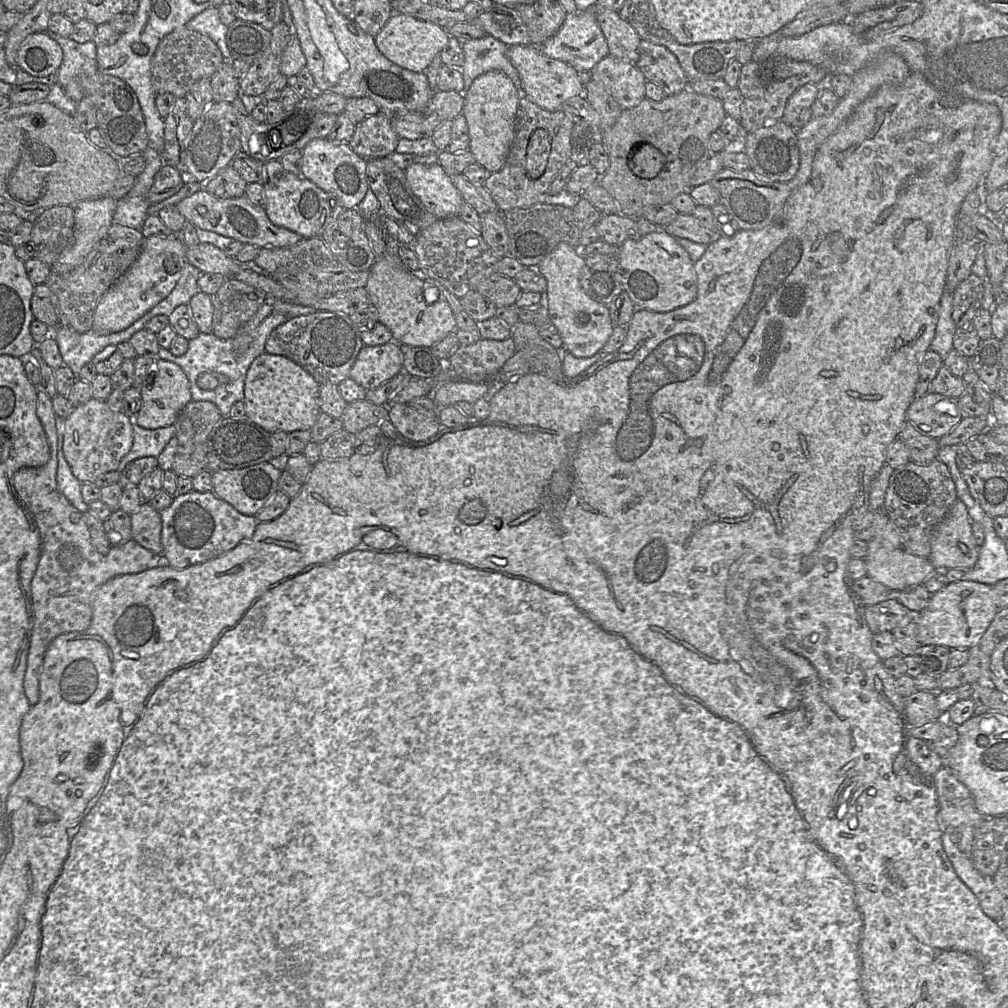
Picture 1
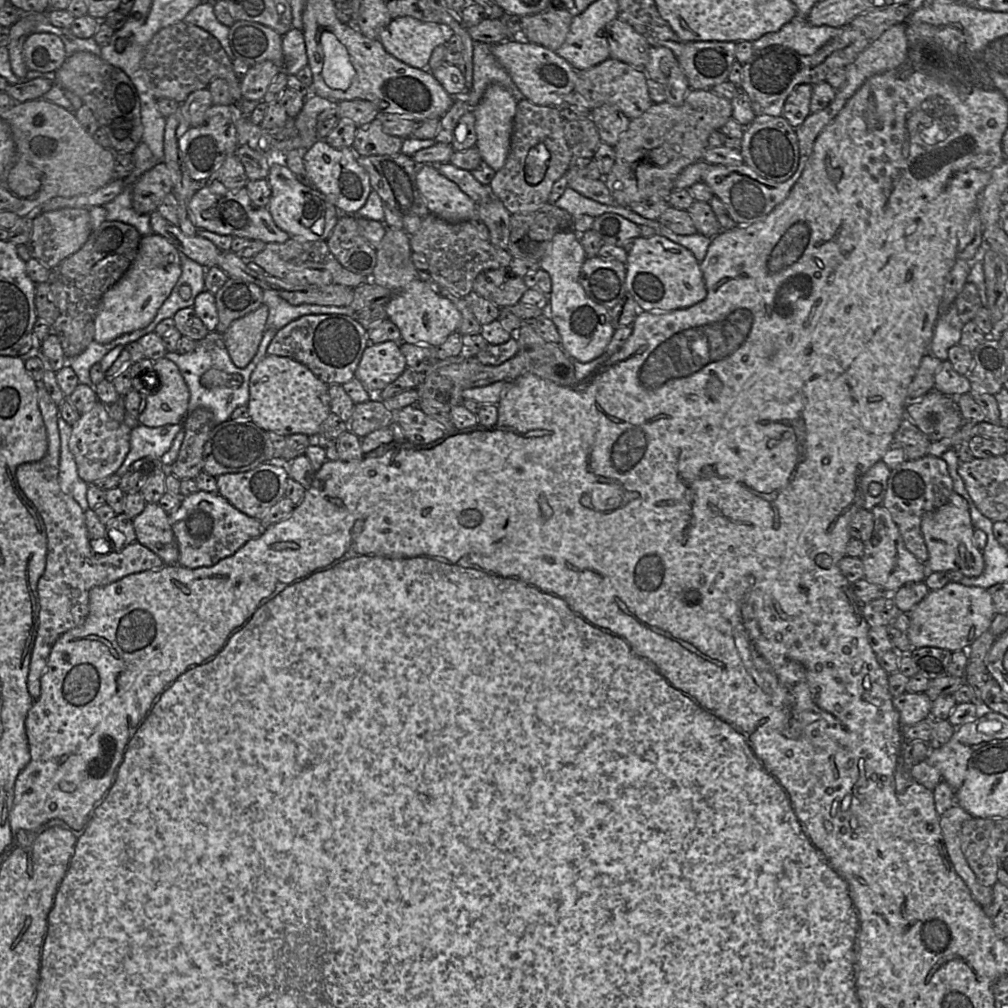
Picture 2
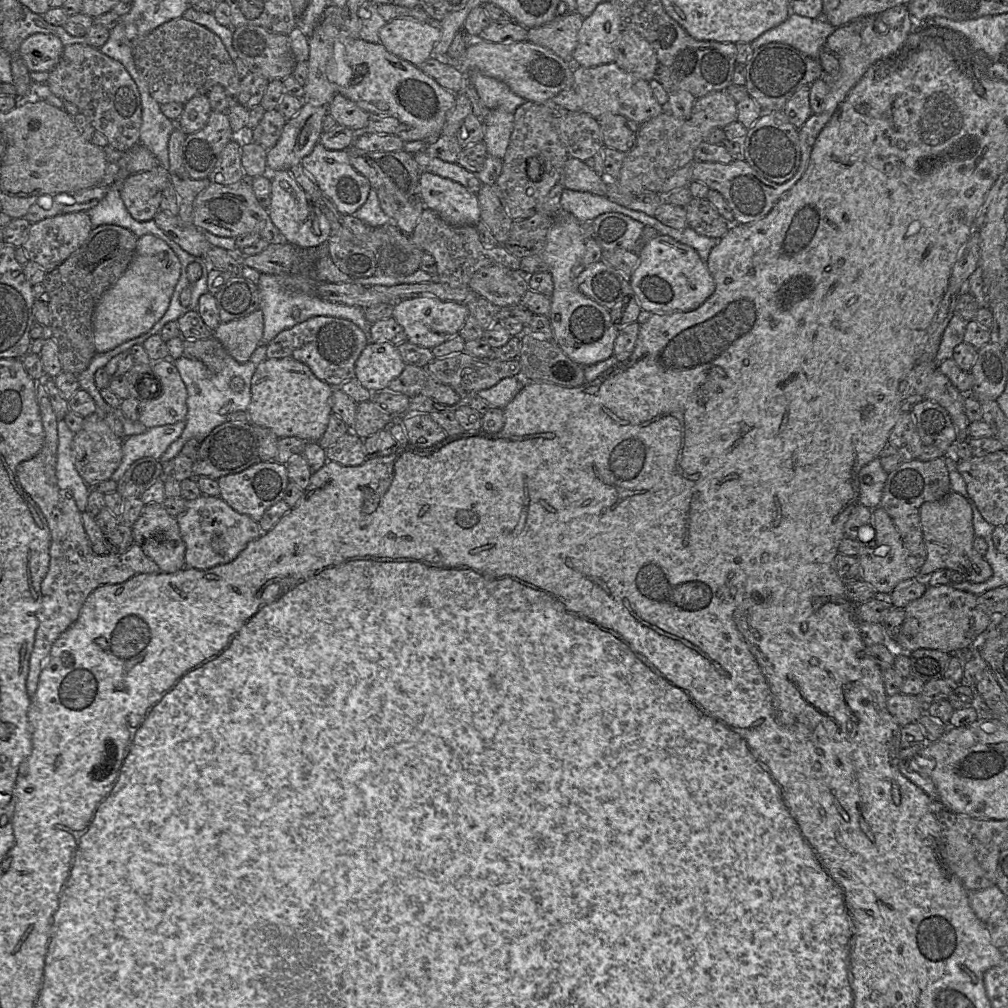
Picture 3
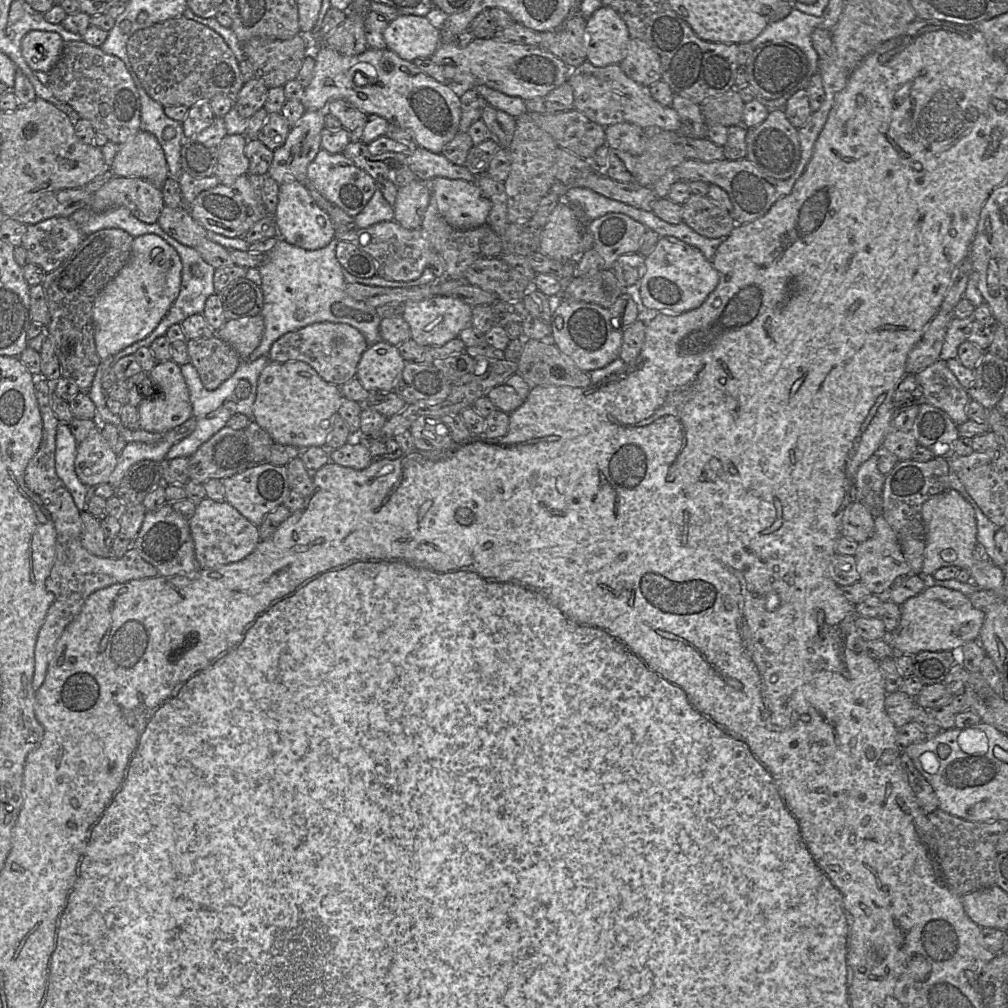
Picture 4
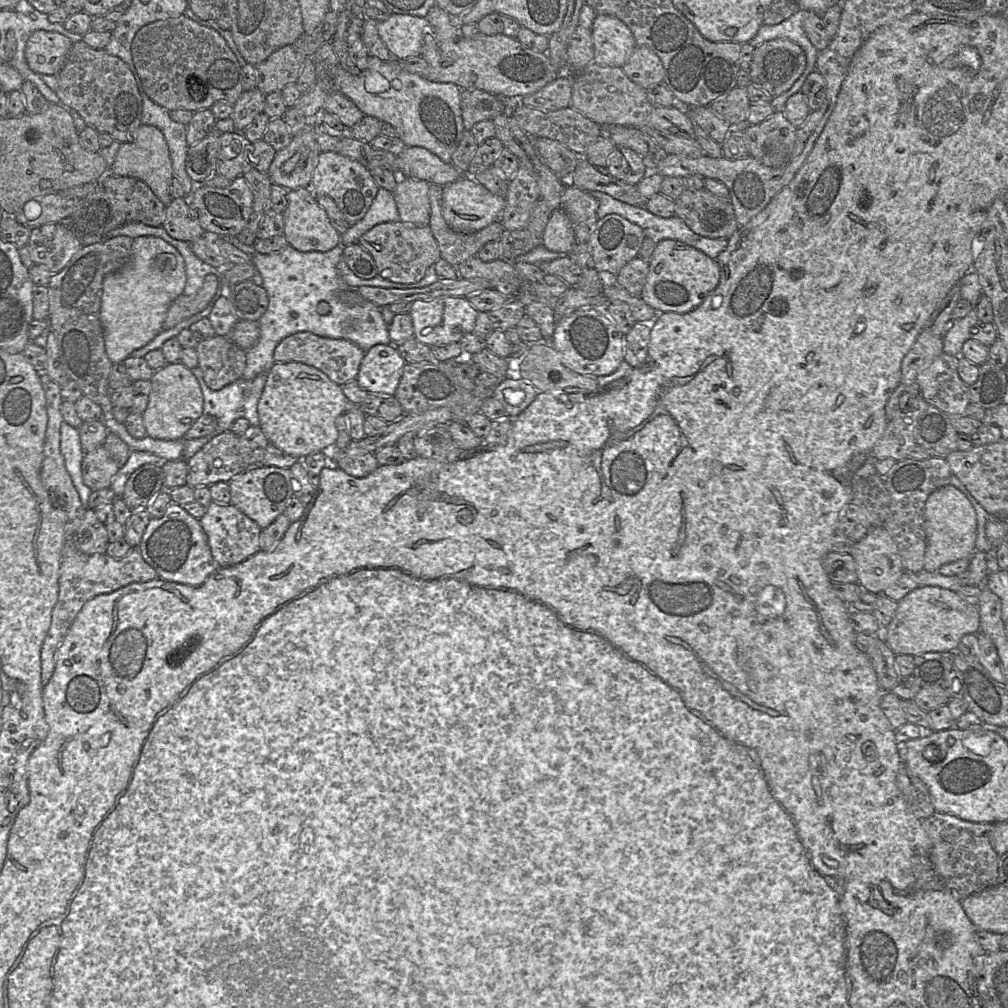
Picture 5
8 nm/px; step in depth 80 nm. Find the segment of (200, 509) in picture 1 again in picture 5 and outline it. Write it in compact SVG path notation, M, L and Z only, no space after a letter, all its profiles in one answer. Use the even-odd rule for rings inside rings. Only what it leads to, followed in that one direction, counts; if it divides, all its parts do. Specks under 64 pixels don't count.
M212 501L199 519L207 536L213 559L219 567L233 566L256 554L260 548L261 528L233 504Z

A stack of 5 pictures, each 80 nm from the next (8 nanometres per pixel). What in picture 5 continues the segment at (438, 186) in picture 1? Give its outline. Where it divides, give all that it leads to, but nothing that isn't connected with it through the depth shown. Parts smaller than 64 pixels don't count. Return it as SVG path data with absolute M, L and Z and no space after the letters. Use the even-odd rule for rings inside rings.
M468 175L443 186L443 217L461 233L477 232L499 221L505 206L506 198L491 193Z

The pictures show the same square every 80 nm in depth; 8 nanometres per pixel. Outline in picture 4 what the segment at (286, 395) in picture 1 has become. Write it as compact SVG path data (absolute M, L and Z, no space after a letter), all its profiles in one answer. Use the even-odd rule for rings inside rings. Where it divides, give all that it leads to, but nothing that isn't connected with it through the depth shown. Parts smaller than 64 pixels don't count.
M269 361L258 378L253 421L271 436L274 443L295 446L300 450L325 447L342 397L338 386L323 380L302 361Z

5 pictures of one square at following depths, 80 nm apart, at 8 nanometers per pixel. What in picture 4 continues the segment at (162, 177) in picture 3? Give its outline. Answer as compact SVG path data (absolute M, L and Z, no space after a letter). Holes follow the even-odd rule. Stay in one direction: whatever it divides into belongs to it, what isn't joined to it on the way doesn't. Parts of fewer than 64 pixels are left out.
M114 176L91 197L89 208L102 213L123 206L141 222L157 223L164 201L162 190L142 178Z

